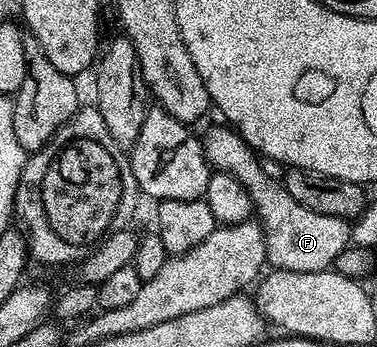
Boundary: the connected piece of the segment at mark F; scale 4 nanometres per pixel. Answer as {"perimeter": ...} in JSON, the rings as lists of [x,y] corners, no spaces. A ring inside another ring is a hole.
{"perimeter":[[[228,125],[213,126],[203,134],[205,158],[214,171],[230,174],[243,184],[255,207],[256,221],[265,233],[265,257],[270,267],[287,272],[319,272],[330,269],[337,258],[351,245],[351,226],[339,216],[323,216],[303,208],[285,190],[280,181],[271,179],[260,167],[260,157]]]}

